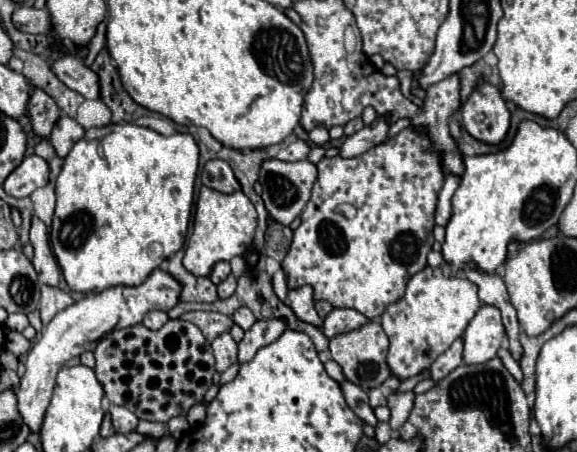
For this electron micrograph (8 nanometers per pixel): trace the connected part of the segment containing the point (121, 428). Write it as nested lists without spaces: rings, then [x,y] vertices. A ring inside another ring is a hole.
[[[111,404],[109,406],[109,414],[111,414],[111,422],[115,426],[115,432],[119,432],[119,434],[133,432],[135,426],[137,426],[137,422],[139,422],[139,418],[131,410],[127,410],[123,406]]]

